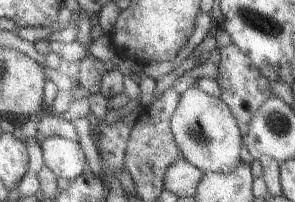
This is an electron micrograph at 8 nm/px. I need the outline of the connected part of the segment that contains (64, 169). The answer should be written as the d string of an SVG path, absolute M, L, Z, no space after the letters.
M50 136L43 141L45 166L53 168L59 177L77 180L91 170L83 146L64 136Z

